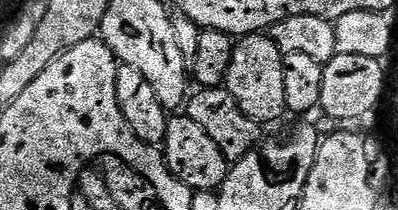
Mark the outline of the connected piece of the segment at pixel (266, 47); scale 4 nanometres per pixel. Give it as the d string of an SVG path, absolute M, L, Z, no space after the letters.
M266 34L243 36L234 45L232 66L228 66L225 88L240 102L240 110L260 125L269 126L273 120L287 115L284 102L284 56L276 42Z

